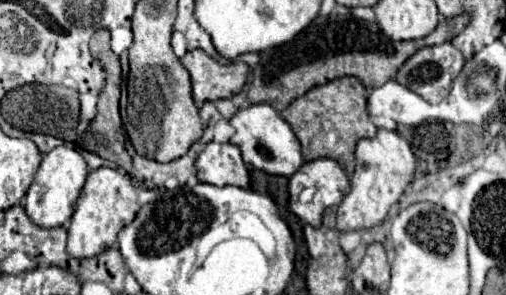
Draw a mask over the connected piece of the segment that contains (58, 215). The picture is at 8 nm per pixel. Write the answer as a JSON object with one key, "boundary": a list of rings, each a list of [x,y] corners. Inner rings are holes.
{"boundary":[[[61,145],[51,152],[47,152],[43,156],[41,166],[35,174],[35,180],[25,196],[25,210],[27,210],[29,218],[43,228],[63,226],[75,210],[75,202],[81,194],[87,174],[89,174],[89,166],[87,166],[85,158],[74,147]]]}

